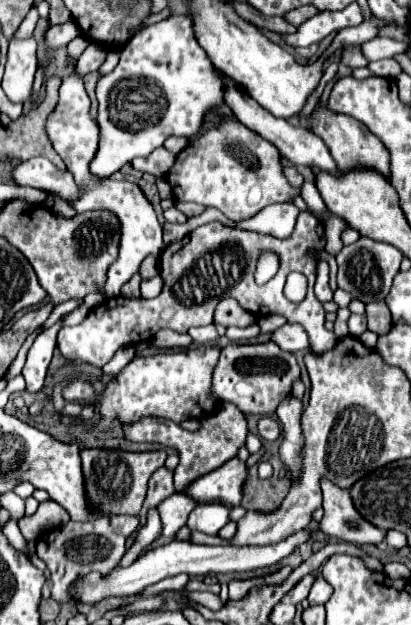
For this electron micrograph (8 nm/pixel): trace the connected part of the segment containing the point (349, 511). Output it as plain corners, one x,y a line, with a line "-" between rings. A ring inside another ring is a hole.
322,480
322,494
324,494
324,518
320,528
334,538
342,538
352,544
380,544
386,538
382,528
368,524
368,520
360,518
356,512
350,492
334,486
328,480

